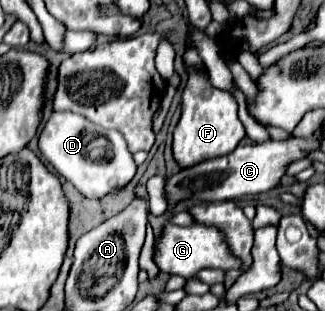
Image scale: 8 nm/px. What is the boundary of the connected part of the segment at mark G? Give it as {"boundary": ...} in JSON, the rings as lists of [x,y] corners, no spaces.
{"boundary":[[[165,224],[159,234],[159,240],[155,240],[153,262],[159,266],[161,272],[167,272],[171,276],[177,274],[183,278],[189,278],[203,268],[227,270],[239,264],[239,260],[235,260],[235,256],[227,252],[227,244],[223,244],[223,236],[219,236],[219,232],[215,232],[213,228],[199,228],[199,226],[183,228],[183,226],[173,226],[173,224]]]}

